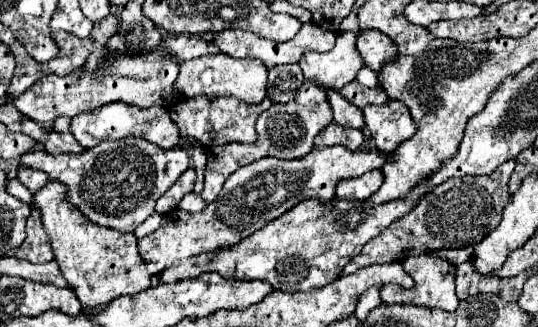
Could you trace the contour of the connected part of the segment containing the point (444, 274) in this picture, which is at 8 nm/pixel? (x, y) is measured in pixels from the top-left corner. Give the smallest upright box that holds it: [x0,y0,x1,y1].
[381,255,459,311]

